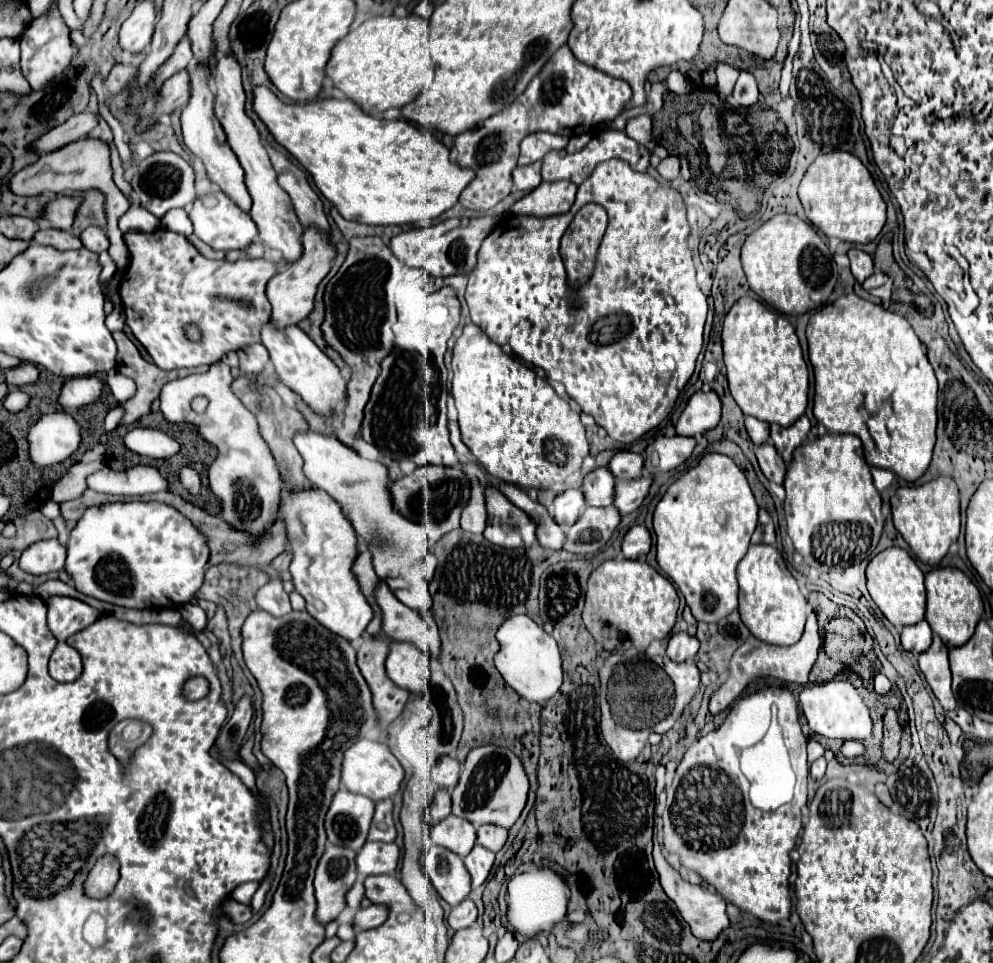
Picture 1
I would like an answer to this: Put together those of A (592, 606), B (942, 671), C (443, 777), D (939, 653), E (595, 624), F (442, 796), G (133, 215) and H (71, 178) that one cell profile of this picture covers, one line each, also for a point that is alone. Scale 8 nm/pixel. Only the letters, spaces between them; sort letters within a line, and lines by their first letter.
A E
B D
C
F
G
H

